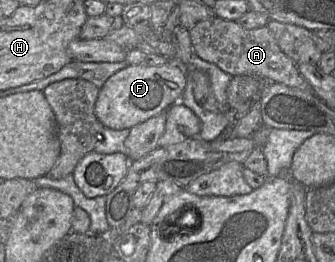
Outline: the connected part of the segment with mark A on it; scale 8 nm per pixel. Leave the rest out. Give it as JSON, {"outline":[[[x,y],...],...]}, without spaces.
{"outline":[[[214,16],[196,23],[189,35],[195,54],[225,73],[252,76],[314,93],[309,82],[299,73],[296,63],[282,52],[267,26],[248,30],[237,21]]]}

